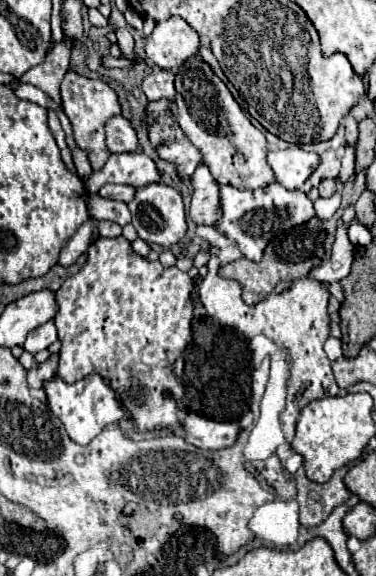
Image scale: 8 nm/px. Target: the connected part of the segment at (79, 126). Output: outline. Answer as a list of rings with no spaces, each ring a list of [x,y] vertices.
[[[72,70],[66,72],[60,92],[62,92],[62,106],[66,108],[66,116],[72,124],[76,144],[88,152],[92,170],[100,170],[100,166],[104,166],[104,162],[110,156],[110,152],[106,150],[106,144],[104,144],[104,124],[108,118],[120,114],[120,104],[118,104],[116,92],[106,82],[84,78]]]

